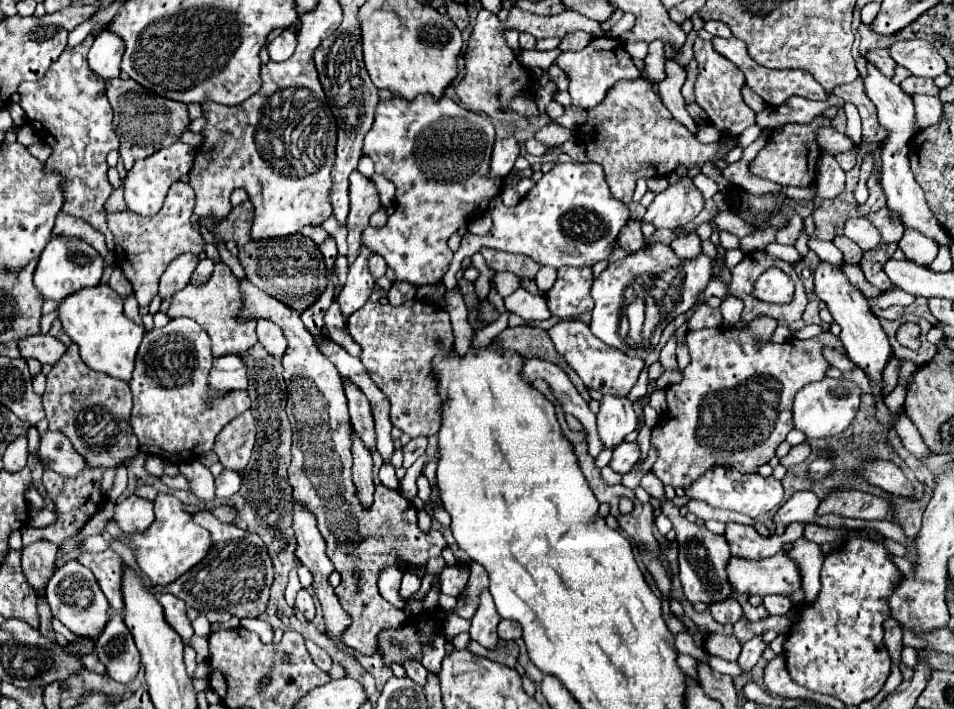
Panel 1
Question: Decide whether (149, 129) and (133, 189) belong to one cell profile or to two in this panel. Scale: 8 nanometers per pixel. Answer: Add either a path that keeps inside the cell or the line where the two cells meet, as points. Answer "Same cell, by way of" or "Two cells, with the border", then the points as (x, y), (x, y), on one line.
Two cells, with the border (127, 172), (132, 169), (138, 159), (150, 157), (150, 155), (157, 153), (160, 149), (169, 147), (180, 140)

